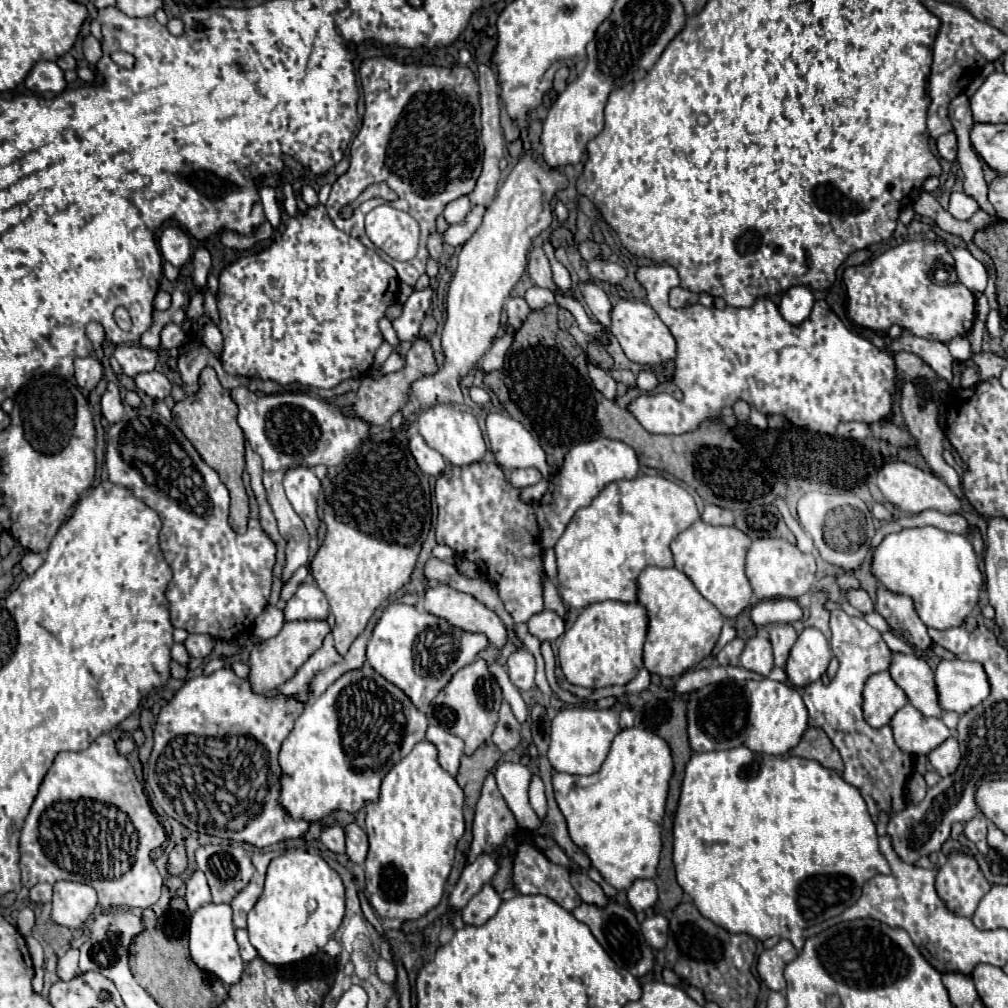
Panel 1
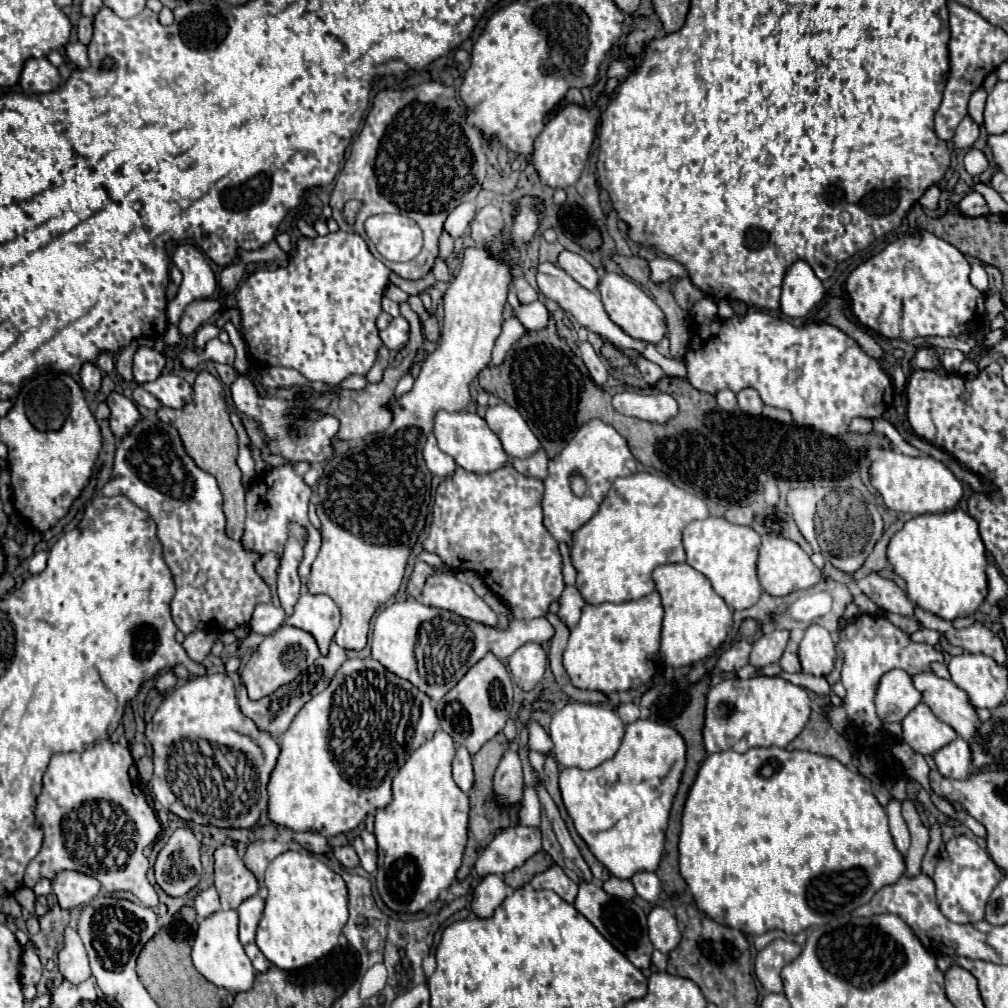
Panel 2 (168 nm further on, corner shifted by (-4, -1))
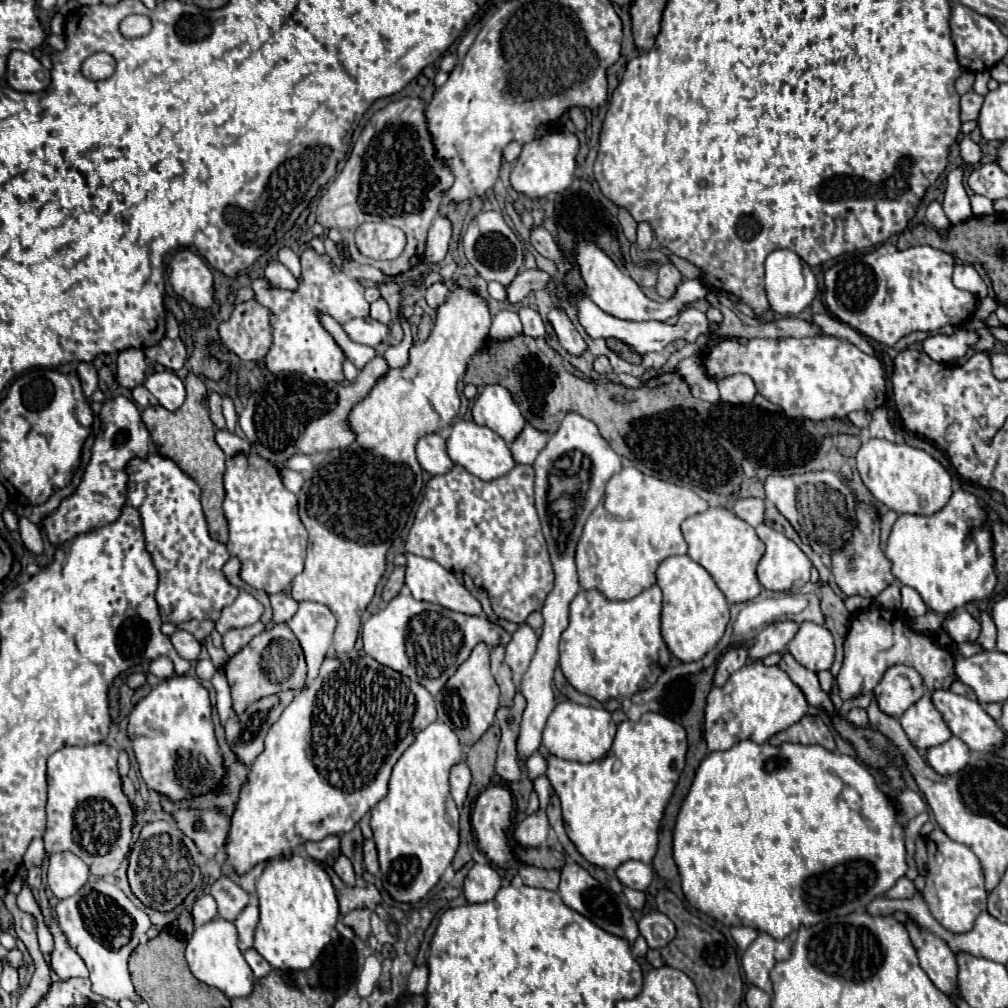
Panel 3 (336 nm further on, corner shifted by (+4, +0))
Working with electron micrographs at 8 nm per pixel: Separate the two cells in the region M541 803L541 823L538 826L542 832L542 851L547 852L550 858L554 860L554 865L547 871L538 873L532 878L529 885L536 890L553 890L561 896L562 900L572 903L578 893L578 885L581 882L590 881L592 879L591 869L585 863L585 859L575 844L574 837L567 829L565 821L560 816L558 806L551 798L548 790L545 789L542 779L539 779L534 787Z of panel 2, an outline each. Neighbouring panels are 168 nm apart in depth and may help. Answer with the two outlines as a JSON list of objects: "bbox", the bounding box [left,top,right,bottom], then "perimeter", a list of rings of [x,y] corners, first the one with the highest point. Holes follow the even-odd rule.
[{"bbox":[534,779,592,885],"perimeter":[[[539,779],[534,787],[537,792],[539,801],[541,803],[541,823],[538,826],[542,832],[542,851],[547,852],[550,858],[554,860],[554,865],[558,865],[562,868],[563,872],[579,885],[581,882],[590,881],[592,879],[591,869],[589,865],[585,863],[585,859],[579,850],[577,844],[575,844],[574,837],[567,829],[565,821],[560,816],[558,806],[551,798],[548,790],[545,789],[542,779]]]},{"bbox":[529,865,578,903],"perimeter":[[[551,865],[547,871],[538,873],[529,885],[536,890],[553,890],[562,900],[570,903],[575,901],[578,893],[576,882],[573,882],[558,865]]]}]

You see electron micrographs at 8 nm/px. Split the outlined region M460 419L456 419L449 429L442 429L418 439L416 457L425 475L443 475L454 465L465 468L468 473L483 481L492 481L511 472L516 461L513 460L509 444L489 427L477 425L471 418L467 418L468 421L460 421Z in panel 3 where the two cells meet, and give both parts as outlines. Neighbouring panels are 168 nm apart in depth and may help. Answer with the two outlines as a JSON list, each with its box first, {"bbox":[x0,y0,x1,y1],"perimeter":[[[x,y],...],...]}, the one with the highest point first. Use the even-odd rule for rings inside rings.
[{"bbox":[446,418,516,481],"perimeter":[[[467,418],[468,421],[460,421],[460,419],[456,419],[450,426],[446,440],[447,455],[454,465],[465,468],[468,473],[483,481],[492,481],[511,472],[516,461],[513,460],[509,444],[489,427],[477,425],[471,418]]]},{"bbox":[416,428,454,476],"perimeter":[[[448,428],[422,436],[416,443],[416,457],[427,476],[443,475],[454,467],[446,451]]]}]

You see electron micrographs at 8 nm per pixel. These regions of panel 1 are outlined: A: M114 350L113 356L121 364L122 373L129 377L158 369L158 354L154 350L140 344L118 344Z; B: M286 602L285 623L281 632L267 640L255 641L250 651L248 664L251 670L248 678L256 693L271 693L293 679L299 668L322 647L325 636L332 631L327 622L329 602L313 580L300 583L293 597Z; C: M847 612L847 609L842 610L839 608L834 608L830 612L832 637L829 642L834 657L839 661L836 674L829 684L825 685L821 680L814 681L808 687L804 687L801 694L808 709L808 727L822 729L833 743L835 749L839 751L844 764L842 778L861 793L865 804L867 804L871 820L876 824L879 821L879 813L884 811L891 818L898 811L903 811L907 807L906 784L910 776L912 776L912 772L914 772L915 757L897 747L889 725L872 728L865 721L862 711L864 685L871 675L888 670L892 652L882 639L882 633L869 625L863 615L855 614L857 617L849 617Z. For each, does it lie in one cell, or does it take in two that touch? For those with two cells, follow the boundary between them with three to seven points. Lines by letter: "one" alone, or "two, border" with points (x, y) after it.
A: one
B: two, border (326, 620), (306, 619), (285, 622)
C: one

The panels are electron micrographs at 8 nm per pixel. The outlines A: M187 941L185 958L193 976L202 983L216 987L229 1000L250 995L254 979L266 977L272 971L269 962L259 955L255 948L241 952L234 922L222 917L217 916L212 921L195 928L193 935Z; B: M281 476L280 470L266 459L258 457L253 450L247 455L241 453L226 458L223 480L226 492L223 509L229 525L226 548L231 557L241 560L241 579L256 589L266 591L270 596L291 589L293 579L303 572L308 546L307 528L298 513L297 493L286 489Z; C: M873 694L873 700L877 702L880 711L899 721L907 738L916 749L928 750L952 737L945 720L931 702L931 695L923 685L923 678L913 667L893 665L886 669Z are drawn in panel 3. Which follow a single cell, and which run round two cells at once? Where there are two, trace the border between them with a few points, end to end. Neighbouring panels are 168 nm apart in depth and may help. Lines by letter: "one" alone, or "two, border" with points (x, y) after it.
A: two, border (242, 952), (241, 954), (255, 978)
B: one
C: two, border (927, 691), (911, 705), (898, 720)

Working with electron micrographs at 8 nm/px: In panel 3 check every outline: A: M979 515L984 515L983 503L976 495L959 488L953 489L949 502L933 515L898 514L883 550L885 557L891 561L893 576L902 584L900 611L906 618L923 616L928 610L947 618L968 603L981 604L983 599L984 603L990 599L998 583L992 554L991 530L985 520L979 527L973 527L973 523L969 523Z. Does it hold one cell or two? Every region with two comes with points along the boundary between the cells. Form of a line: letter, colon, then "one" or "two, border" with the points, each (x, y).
A: two, border (901, 585), (910, 586), (928, 609)

